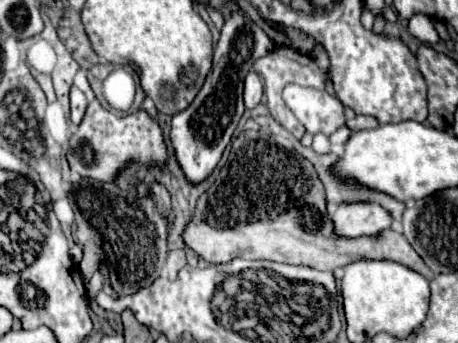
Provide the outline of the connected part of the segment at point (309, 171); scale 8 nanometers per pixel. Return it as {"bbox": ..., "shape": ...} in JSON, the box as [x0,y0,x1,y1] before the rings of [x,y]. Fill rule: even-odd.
{"bbox":[184,131,432,279],"shape":[[[242,131],[232,143],[230,159],[222,169],[224,175],[218,175],[214,185],[198,199],[196,213],[184,231],[184,243],[208,263],[256,257],[334,271],[358,259],[392,259],[428,279],[432,277],[420,255],[394,229],[386,229],[374,237],[338,237],[326,211],[324,185],[314,165],[306,161],[300,153],[290,153],[262,139],[260,131]],[[306,213],[310,219],[308,225],[304,223]]]}

